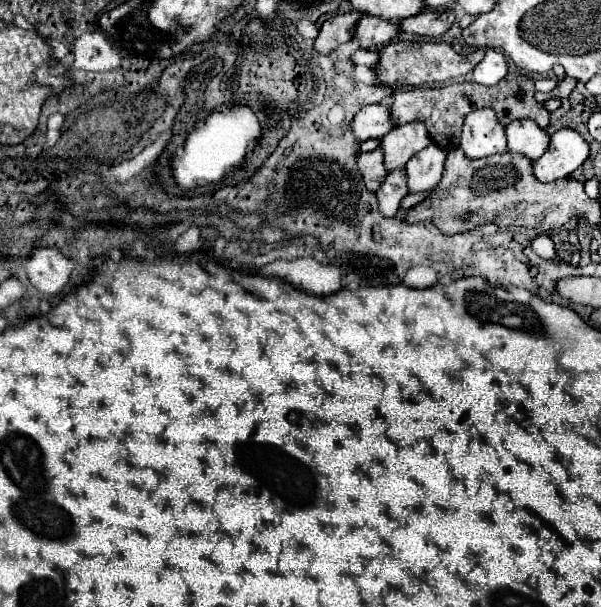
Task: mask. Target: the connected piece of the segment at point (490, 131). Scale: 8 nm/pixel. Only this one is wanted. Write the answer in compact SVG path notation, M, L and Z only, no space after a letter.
M475 109L465 117L461 149L469 159L481 159L505 153L505 127L497 121L493 109Z

